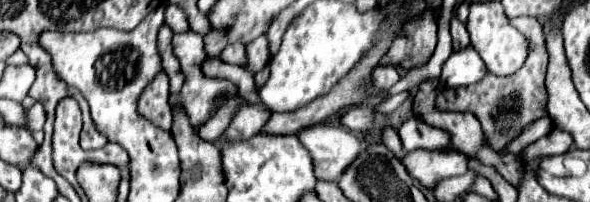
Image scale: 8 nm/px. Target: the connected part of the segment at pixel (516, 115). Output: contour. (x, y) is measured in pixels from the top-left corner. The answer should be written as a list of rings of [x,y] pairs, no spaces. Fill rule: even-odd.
[[[517,17],[511,19],[513,27],[519,27],[521,33],[527,33],[531,41],[531,51],[523,67],[509,75],[509,77],[497,77],[493,73],[487,73],[479,83],[469,85],[469,87],[441,87],[435,99],[435,107],[439,111],[459,111],[459,113],[473,113],[481,127],[483,135],[487,139],[487,145],[503,153],[505,147],[517,139],[527,125],[533,121],[547,117],[547,89],[545,89],[545,71],[547,71],[547,51],[545,51],[545,35],[543,27],[535,17]]]

